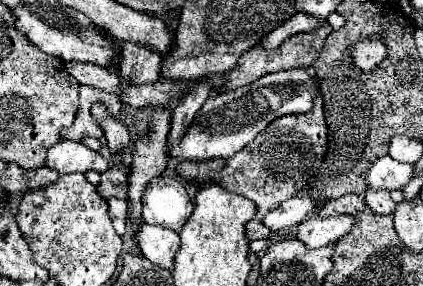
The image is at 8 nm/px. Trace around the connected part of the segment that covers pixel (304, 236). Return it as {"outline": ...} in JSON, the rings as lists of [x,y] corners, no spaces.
{"outline":[[[315,214],[313,218],[307,218],[305,222],[301,222],[301,226],[297,226],[297,238],[309,248],[321,248],[327,244],[335,244],[339,238],[349,234],[355,224],[355,214],[337,214],[329,218],[321,218]]]}

